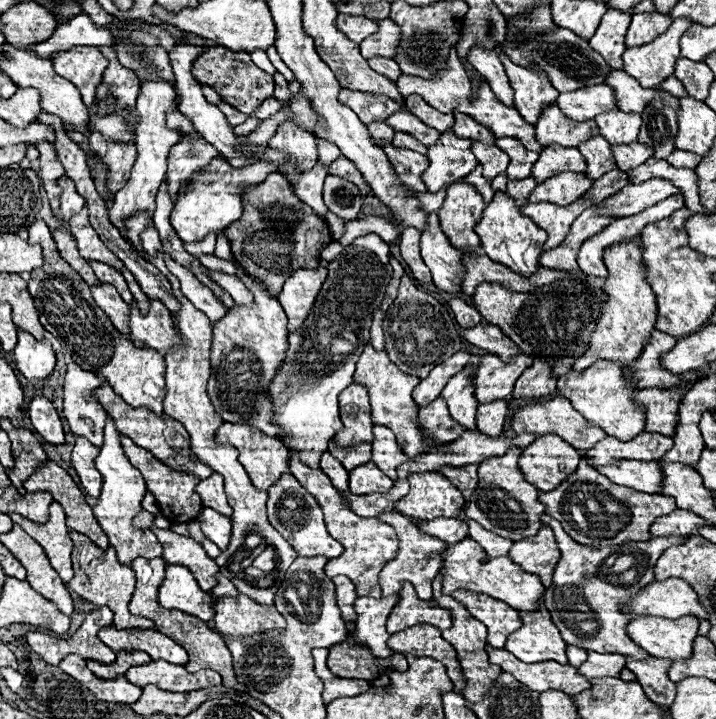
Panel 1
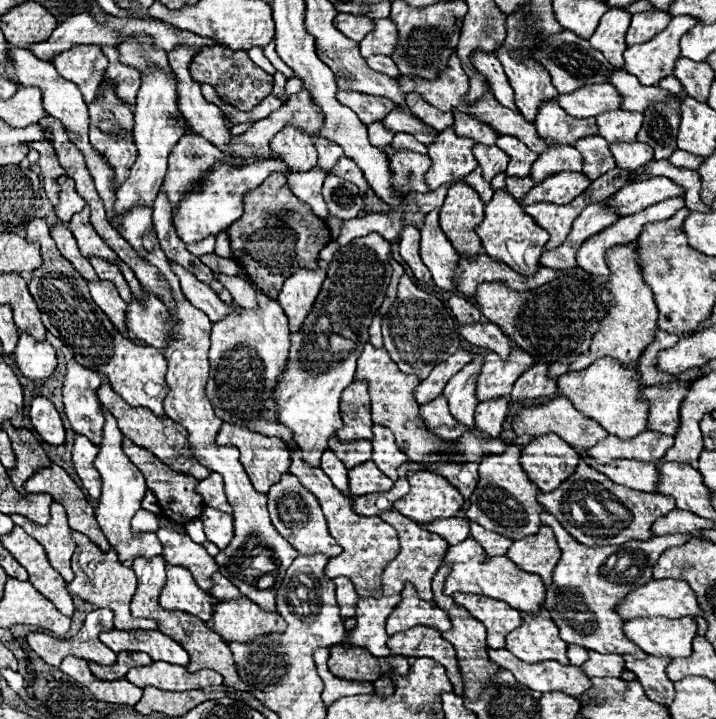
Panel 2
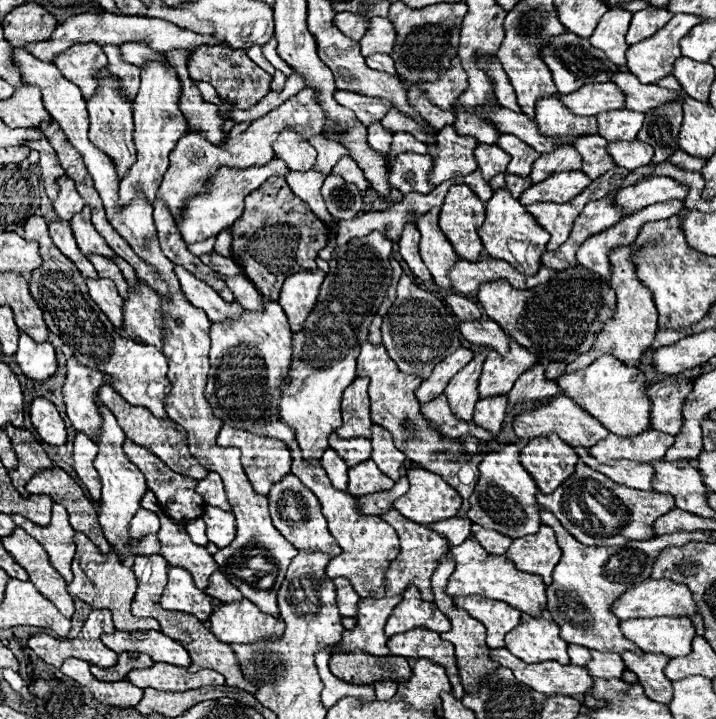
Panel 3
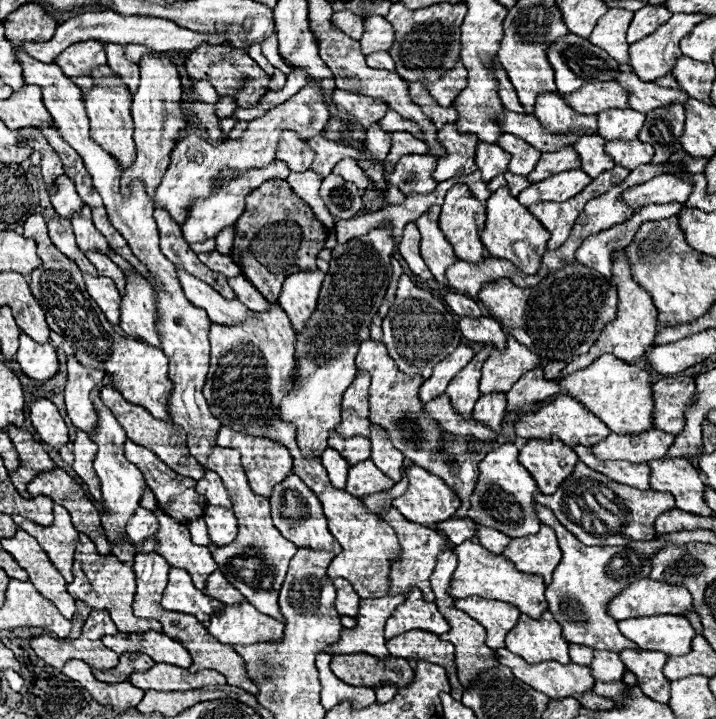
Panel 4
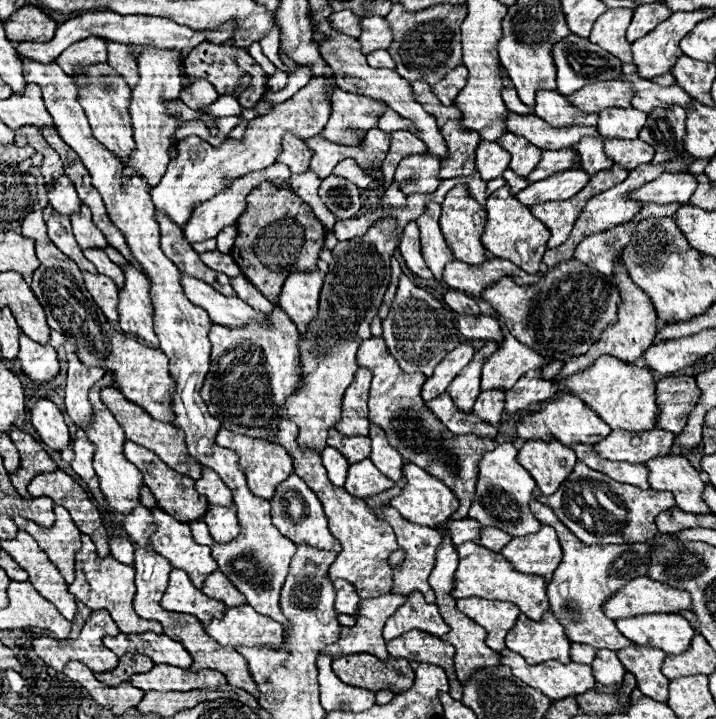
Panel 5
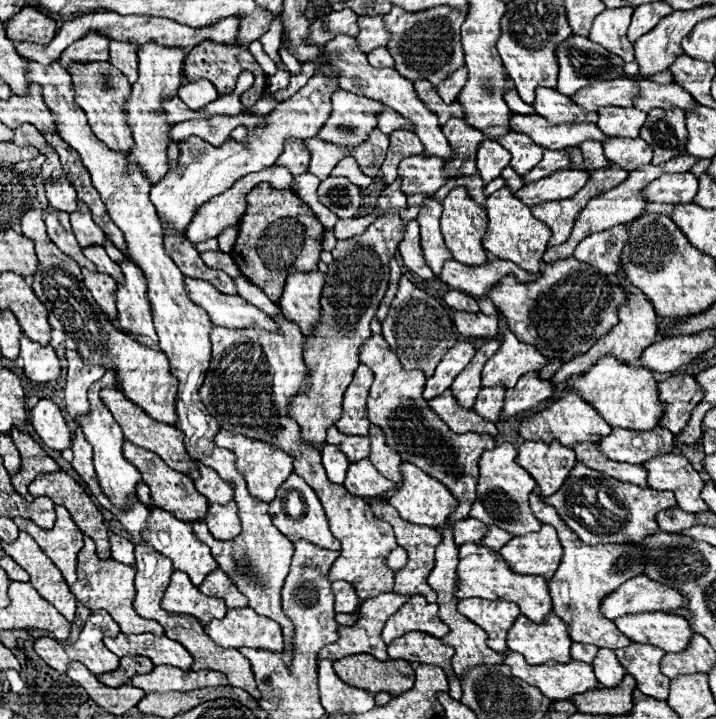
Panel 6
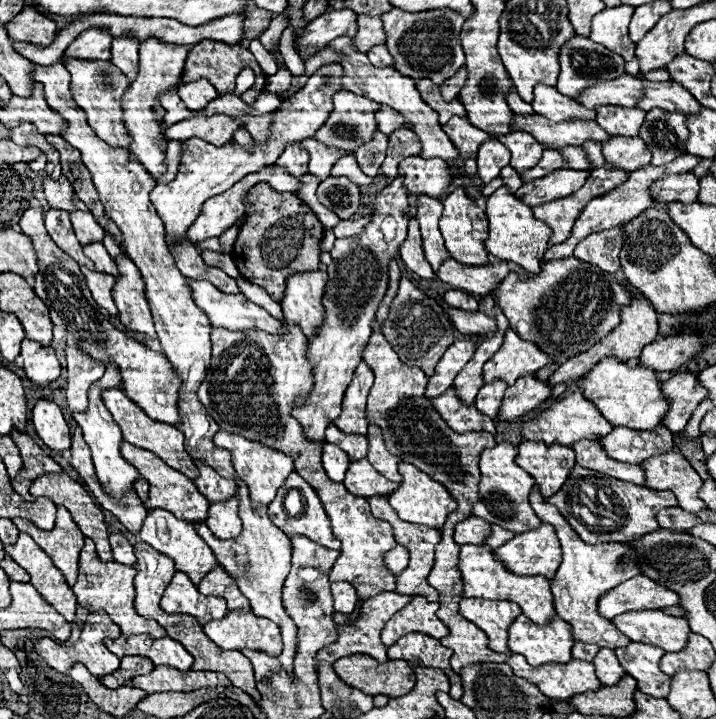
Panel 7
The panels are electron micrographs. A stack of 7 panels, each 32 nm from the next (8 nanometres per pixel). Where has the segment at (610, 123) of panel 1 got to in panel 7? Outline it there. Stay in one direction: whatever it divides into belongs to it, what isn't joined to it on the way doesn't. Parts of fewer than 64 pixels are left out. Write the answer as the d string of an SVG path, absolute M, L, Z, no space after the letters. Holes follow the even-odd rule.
M600 106L596 110L596 122L612 136L634 138L644 122L646 112L638 108L618 108L618 106Z

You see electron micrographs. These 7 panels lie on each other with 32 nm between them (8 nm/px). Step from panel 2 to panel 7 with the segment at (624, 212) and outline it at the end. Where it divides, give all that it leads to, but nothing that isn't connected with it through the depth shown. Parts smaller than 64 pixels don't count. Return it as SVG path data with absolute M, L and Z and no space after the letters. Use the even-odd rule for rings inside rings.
M676 174L666 176L652 184L650 192L656 202L696 202L698 198L698 184L700 180L690 174Z

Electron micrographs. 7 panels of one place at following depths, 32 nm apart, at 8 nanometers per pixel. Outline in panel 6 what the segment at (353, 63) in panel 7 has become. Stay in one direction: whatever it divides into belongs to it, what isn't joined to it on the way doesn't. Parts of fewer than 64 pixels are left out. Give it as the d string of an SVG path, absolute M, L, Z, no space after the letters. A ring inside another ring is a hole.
M340 34L340 36L336 36L334 40L330 40L322 50L332 54L330 64L340 70L338 81L342 90L354 92L354 94L358 94L358 96L366 96L366 98L376 100L376 102L382 102L384 106L390 106L392 110L396 110L398 114L402 114L404 118L408 118L408 120L414 124L414 132L418 134L418 138L420 138L422 144L424 144L424 156L428 156L428 158L430 158L430 156L438 156L438 158L442 158L442 160L450 160L450 158L454 156L454 152L450 150L450 144L446 142L446 136L444 136L442 130L440 130L438 116L436 116L434 112L430 112L430 110L426 108L426 104L422 104L422 102L418 100L418 94L416 94L416 90L414 90L412 80L402 78L394 68L374 68L374 66L370 66L366 54L362 54L362 52L358 50L356 40L350 38L350 36Z

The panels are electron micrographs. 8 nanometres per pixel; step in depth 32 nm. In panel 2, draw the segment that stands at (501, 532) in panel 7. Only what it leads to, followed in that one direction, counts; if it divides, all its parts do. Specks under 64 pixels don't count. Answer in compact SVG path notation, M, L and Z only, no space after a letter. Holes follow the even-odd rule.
M470 522L470 536L474 540L478 540L480 546L492 556L504 556L512 544L512 540L508 540L500 534L494 534L490 530L484 530L480 524L474 524L474 522Z

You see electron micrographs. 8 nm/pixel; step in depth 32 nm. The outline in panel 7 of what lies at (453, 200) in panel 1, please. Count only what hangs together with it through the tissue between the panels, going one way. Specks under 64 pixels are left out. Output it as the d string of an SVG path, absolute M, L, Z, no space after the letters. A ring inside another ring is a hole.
M462 186L444 198L440 232L442 232L446 248L454 260L458 260L460 264L468 264L468 266L486 266L488 264L488 254L484 250L484 240L488 236L488 218L486 218L486 212L468 198L468 194Z

